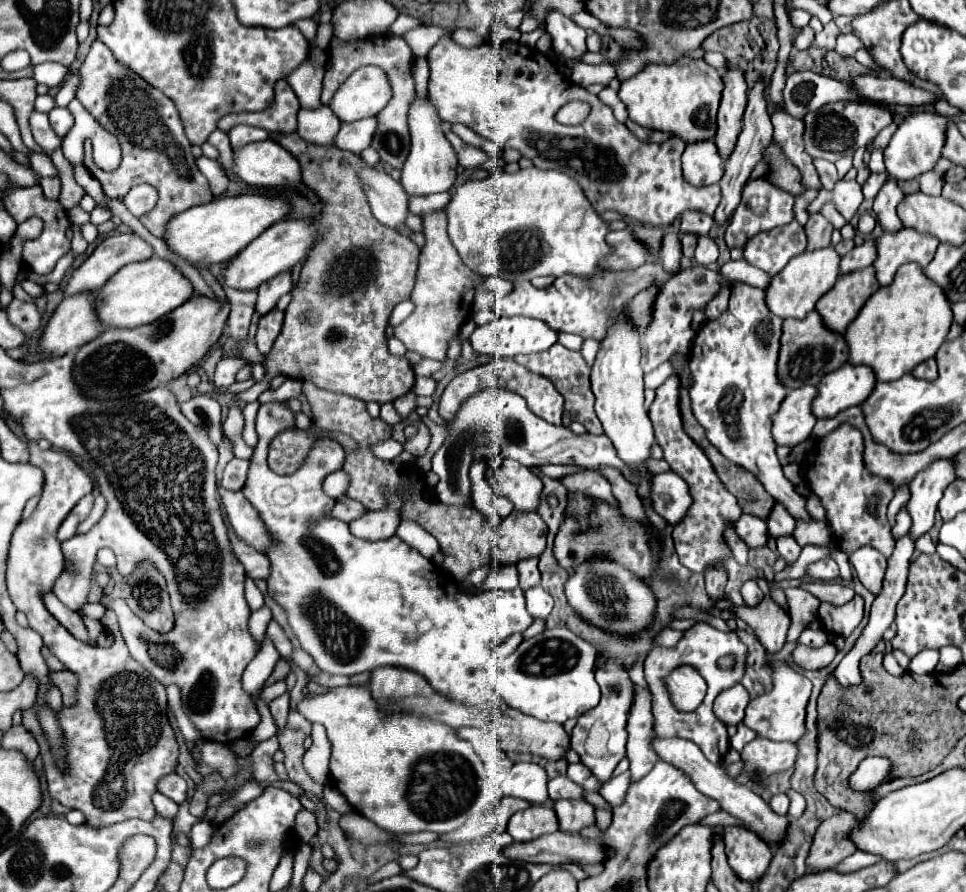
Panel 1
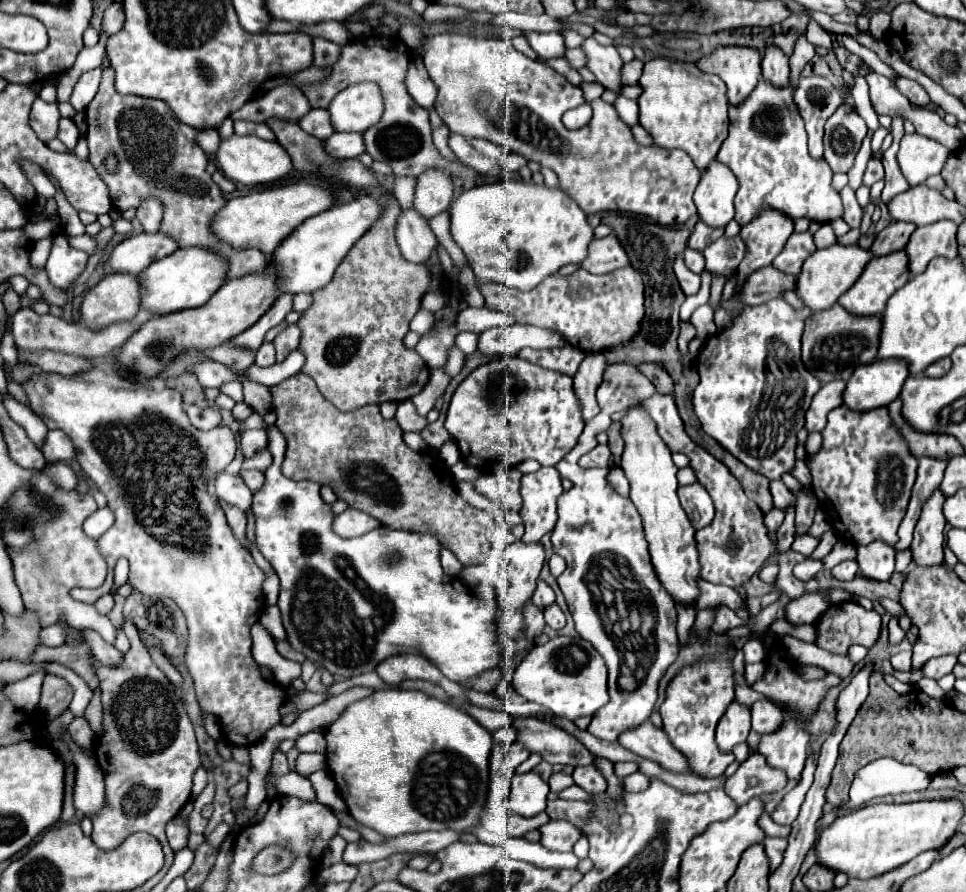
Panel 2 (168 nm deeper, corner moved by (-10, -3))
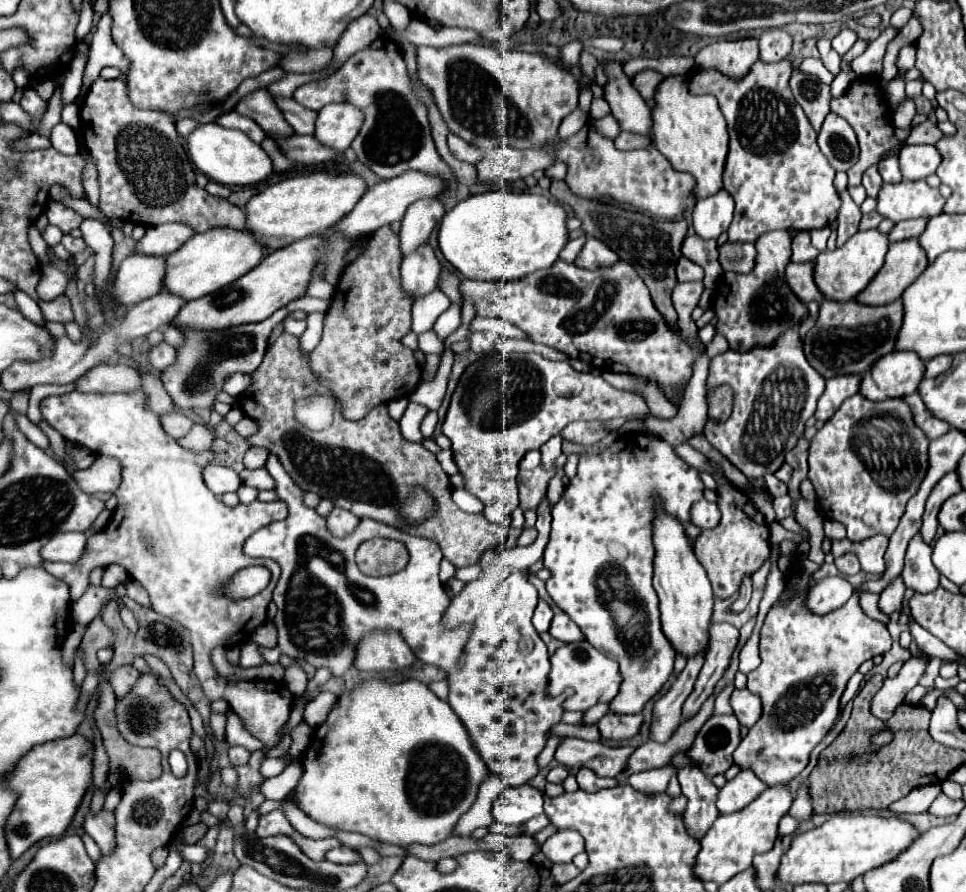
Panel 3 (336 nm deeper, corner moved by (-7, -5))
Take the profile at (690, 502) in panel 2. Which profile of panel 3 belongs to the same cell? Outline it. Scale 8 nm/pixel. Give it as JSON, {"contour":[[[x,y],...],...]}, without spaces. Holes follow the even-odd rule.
{"contour":[[[701,500],[701,502],[693,504],[693,508],[691,508],[691,522],[695,526],[713,528],[713,526],[719,524],[719,520],[721,520],[721,512],[719,512],[717,504],[711,504],[707,500]]]}

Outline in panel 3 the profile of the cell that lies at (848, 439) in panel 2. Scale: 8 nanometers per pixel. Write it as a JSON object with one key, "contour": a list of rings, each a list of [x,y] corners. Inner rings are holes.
{"contour":[[[861,394],[847,398],[811,440],[809,480],[815,486],[821,514],[841,522],[847,528],[851,542],[863,542],[875,534],[891,536],[905,514],[905,504],[919,490],[919,484],[927,474],[927,450],[929,438],[925,438],[925,432],[913,422],[911,408],[903,398],[889,398],[885,402],[869,402]]]}

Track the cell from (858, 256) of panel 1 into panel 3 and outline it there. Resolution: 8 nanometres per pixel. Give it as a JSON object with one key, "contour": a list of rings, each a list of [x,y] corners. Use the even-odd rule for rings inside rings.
{"contour":[[[913,218],[913,220],[897,222],[895,228],[889,232],[889,240],[899,242],[899,240],[907,240],[907,238],[917,238],[923,234],[925,226],[927,226],[927,218]]]}

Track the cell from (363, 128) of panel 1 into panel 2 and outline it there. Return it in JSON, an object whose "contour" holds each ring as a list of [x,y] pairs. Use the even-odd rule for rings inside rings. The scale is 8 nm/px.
{"contour":[[[336,132],[324,140],[324,148],[336,158],[356,158],[364,154],[364,138],[358,132]]]}

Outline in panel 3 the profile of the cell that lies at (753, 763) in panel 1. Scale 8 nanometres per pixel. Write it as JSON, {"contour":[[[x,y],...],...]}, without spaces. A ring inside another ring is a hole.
{"contour":[[[741,770],[733,780],[729,780],[717,794],[719,814],[733,814],[753,802],[767,786],[751,774],[751,770]]]}

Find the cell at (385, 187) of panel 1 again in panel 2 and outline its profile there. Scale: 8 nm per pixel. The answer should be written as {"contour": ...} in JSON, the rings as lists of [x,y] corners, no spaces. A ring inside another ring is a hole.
{"contour":[[[414,208],[400,212],[396,222],[396,240],[404,258],[412,262],[426,262],[438,244],[428,220],[424,220]]]}

